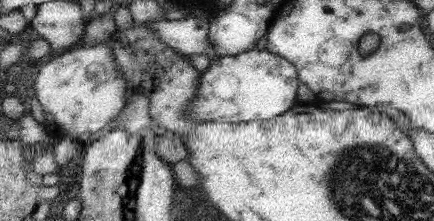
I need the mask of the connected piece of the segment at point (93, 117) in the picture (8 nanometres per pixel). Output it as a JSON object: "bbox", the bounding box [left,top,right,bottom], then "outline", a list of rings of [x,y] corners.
{"bbox":[33,43,125,141],"outline":[[[105,43],[94,46],[72,47],[60,56],[46,58],[39,66],[33,81],[35,97],[41,105],[45,118],[43,125],[55,138],[82,139],[88,141],[98,136],[101,130],[112,121],[125,105],[125,80],[118,72],[112,49]]]}

